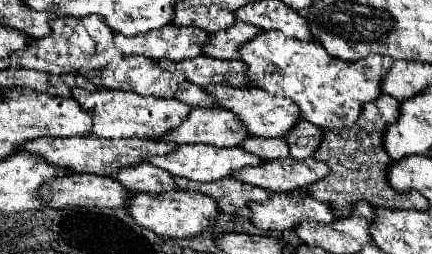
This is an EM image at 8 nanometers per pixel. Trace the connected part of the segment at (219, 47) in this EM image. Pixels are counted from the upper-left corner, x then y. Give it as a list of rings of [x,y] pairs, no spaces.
[[[235,20],[235,24],[227,30],[219,30],[215,34],[211,34],[211,44],[207,44],[207,48],[203,48],[205,56],[211,58],[219,58],[219,60],[235,60],[239,54],[239,46],[243,42],[249,42],[251,38],[255,38],[261,30],[251,26],[251,24],[243,24],[241,20]]]

